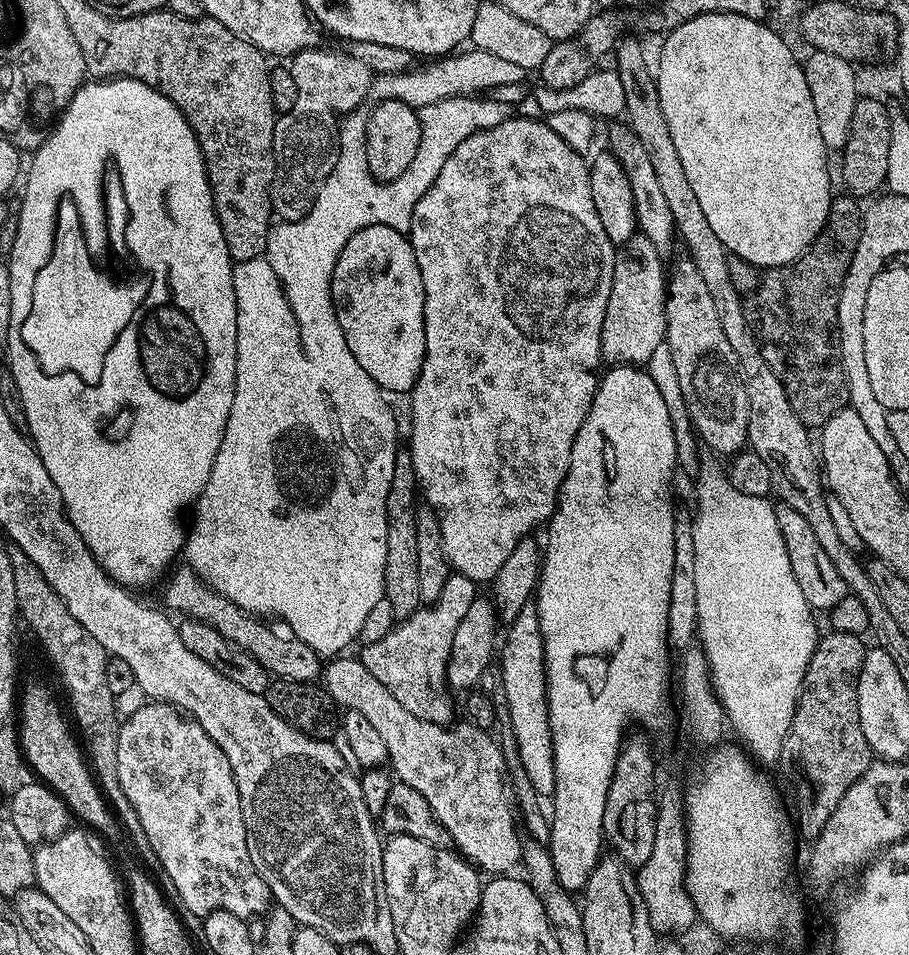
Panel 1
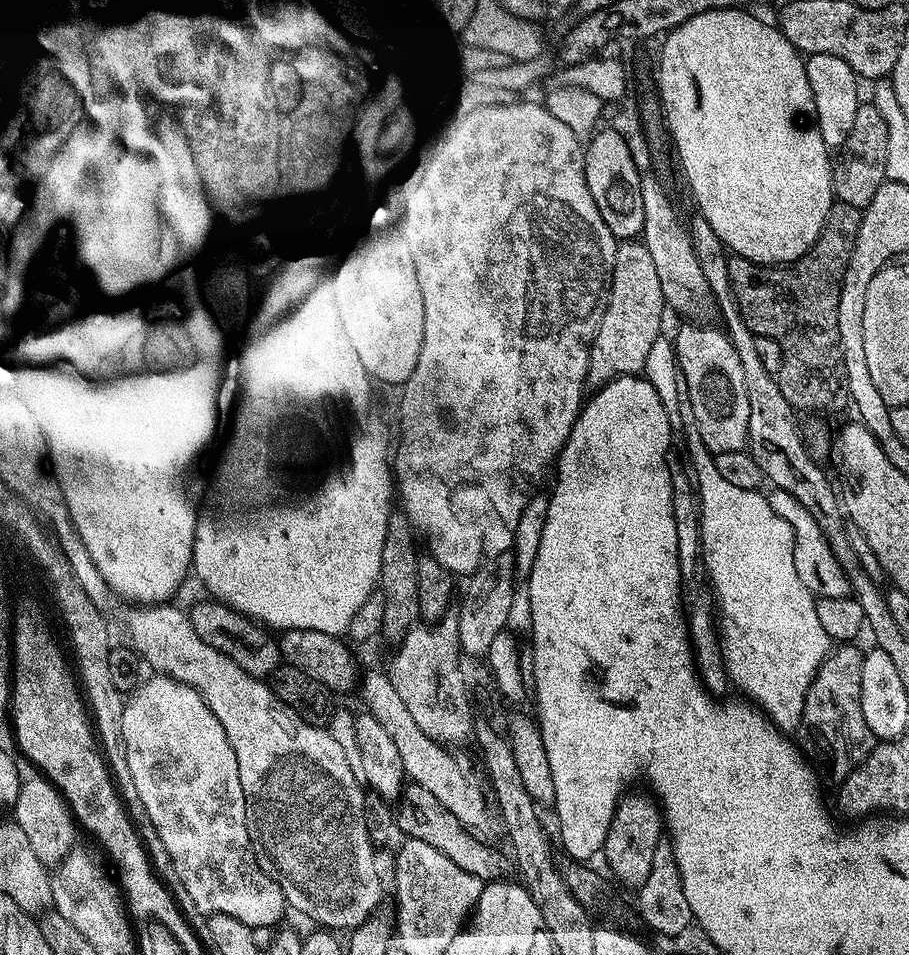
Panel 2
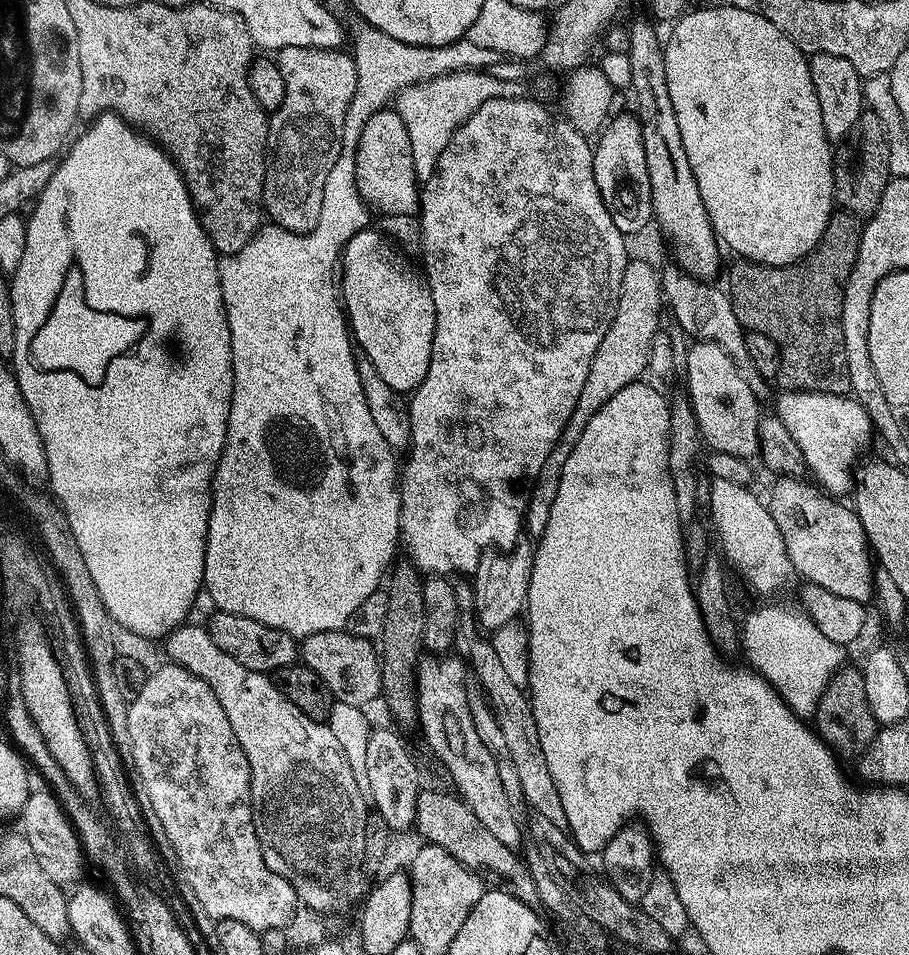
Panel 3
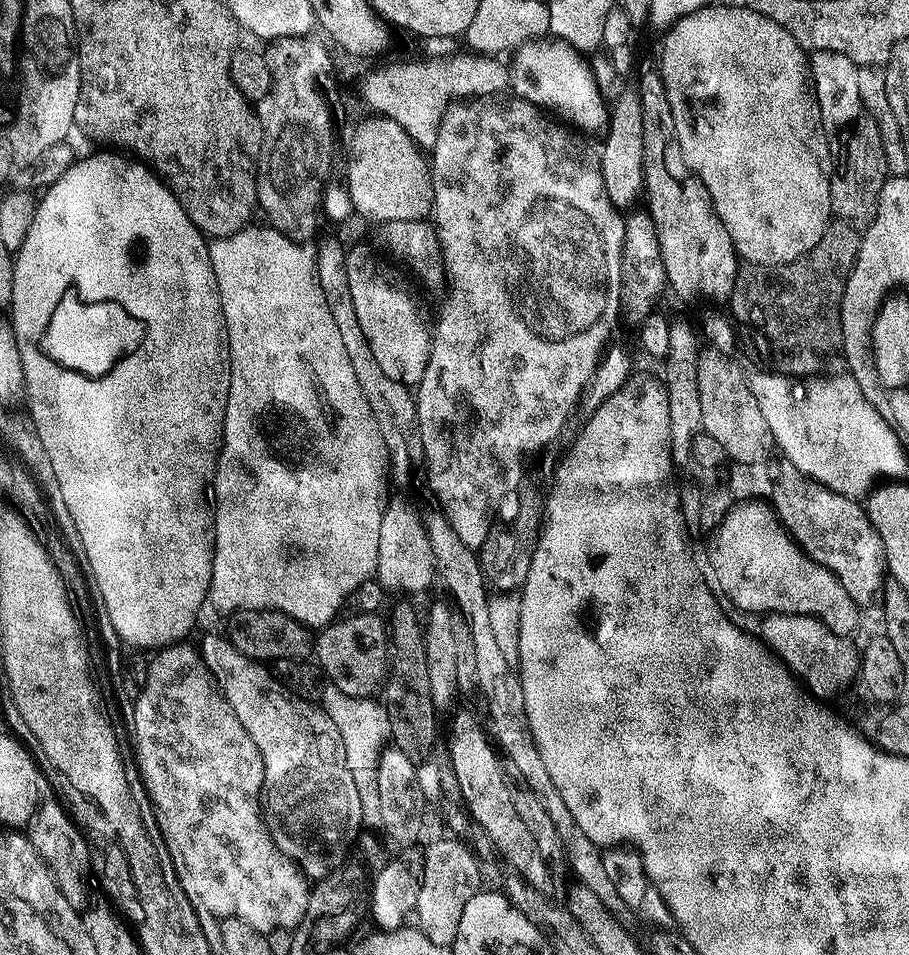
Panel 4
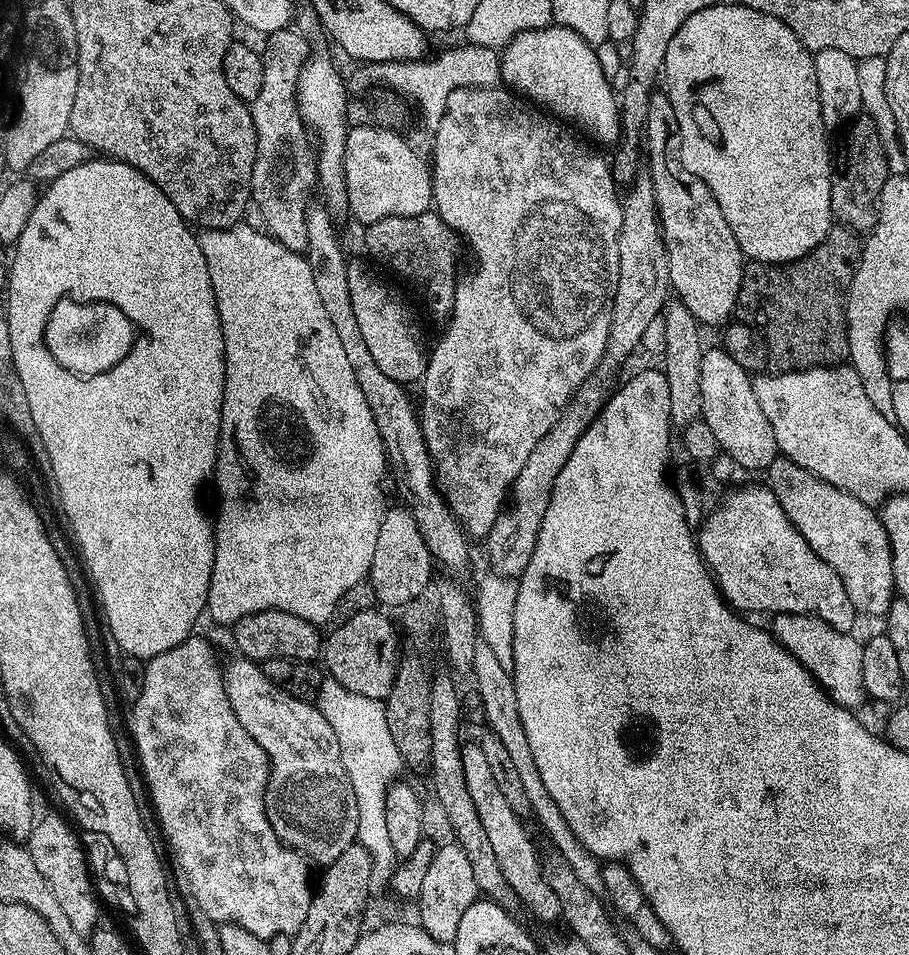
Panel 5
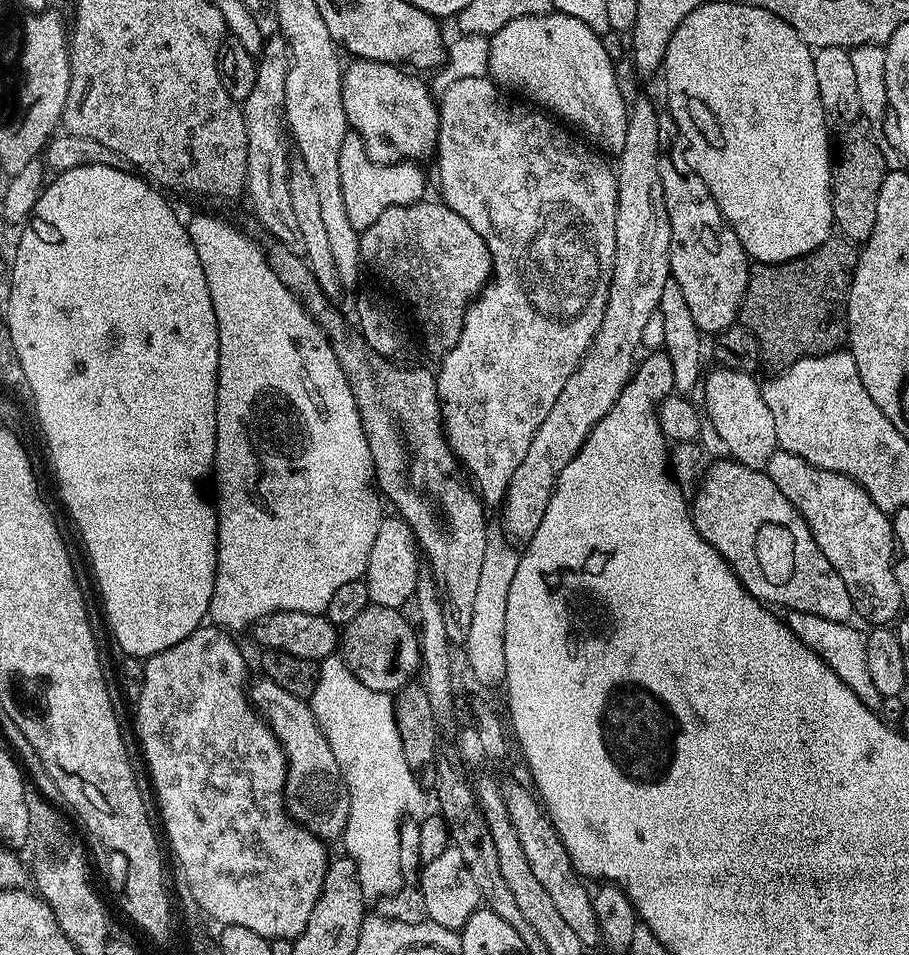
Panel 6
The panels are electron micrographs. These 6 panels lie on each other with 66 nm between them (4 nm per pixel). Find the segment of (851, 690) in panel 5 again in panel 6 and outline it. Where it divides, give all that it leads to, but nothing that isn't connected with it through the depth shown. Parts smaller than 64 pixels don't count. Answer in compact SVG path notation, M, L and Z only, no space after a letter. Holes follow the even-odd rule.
M792 612L787 617L788 629L805 644L814 654L818 654L838 674L838 678L859 698L867 708L879 709L882 697L878 686L874 686L870 678L870 666L866 666L866 650L868 642L865 633L859 632L856 628L851 628L851 623L830 622L826 618L818 618L818 614L806 614L805 612Z

